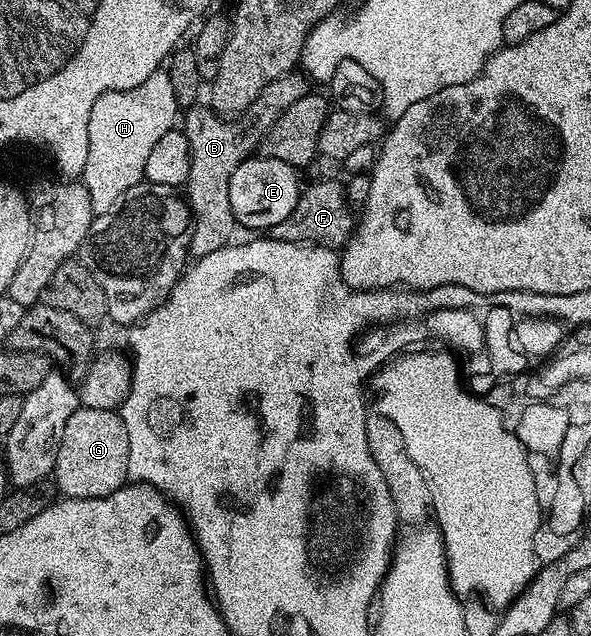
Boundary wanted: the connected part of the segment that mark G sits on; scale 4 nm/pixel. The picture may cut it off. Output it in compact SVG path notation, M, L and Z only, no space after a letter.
M79 406L68 419L55 451L57 457L52 481L63 498L95 499L110 496L129 480L128 429L117 410Z

